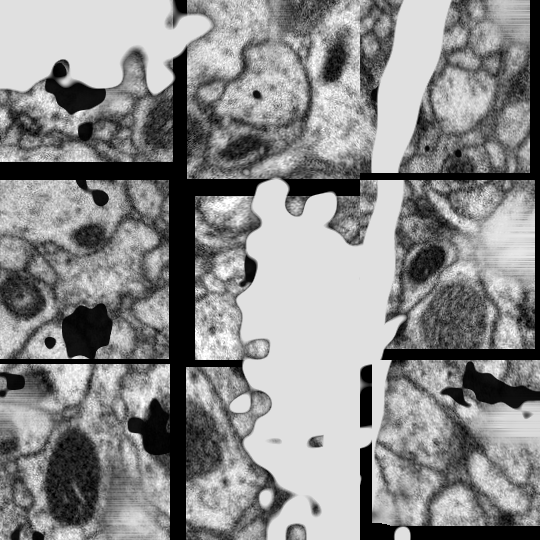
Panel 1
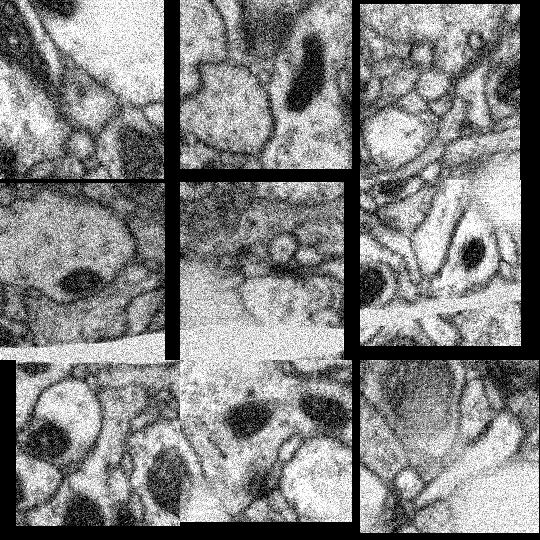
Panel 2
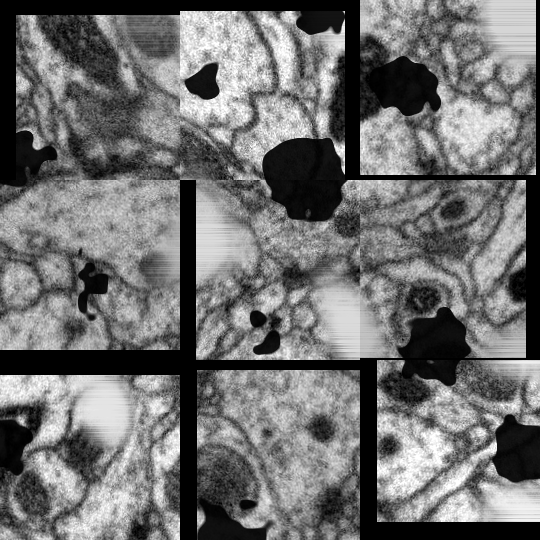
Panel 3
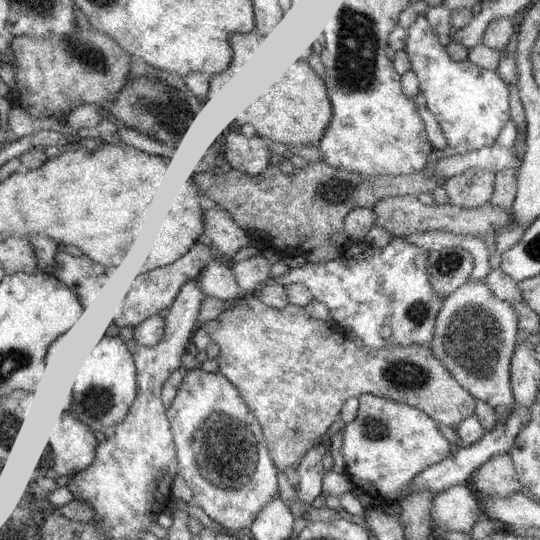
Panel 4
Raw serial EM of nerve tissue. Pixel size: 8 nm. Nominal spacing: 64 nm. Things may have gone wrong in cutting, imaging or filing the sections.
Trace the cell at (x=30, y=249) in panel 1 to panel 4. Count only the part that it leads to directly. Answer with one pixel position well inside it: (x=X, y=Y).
(x=17, y=255)

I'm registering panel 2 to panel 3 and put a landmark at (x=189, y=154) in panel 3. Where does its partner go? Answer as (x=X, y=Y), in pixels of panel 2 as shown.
(x=125, y=141)

